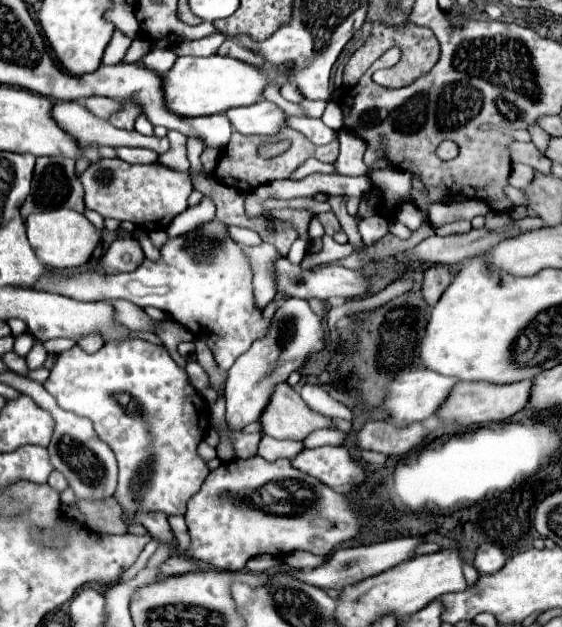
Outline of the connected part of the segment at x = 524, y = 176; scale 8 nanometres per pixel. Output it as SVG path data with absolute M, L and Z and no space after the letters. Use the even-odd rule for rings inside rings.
M514 165L512 167L512 175L510 175L510 185L524 191L532 183L534 175L536 175L536 171L532 167L528 167L528 165Z

